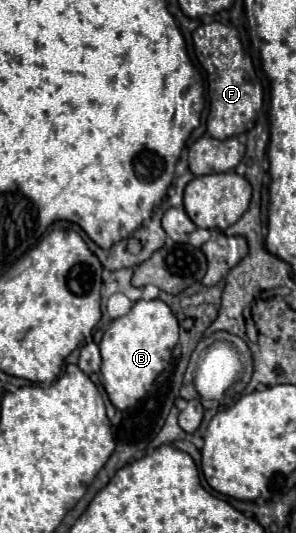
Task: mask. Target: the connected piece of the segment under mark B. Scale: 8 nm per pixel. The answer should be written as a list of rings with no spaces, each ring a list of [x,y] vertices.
[[[137,300],[129,314],[115,318],[103,334],[101,374],[103,386],[115,408],[125,410],[135,406],[153,386],[155,378],[165,370],[171,360],[171,350],[179,338],[177,318],[163,300]]]

